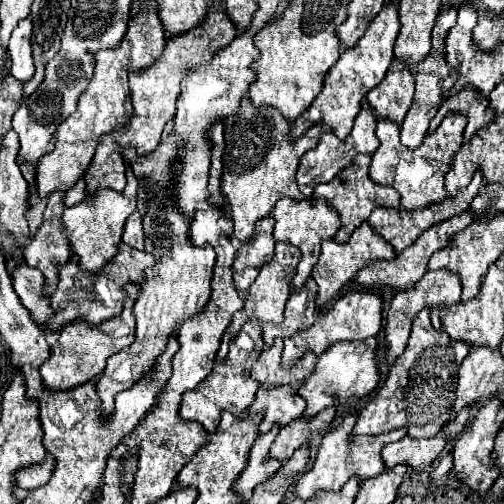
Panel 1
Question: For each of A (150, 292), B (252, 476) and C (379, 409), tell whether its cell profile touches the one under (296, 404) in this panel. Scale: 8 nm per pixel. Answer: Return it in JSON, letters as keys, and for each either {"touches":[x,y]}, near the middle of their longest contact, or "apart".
{"A":"apart","B":{"touches":[269,430]},"C":"apart"}

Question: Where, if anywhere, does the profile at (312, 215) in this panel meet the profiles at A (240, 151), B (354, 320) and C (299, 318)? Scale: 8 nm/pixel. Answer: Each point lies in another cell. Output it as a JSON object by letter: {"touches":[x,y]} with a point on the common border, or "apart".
{"A":{"touches":[284,197]},"B":"apart","C":{"touches":[302,285]}}

